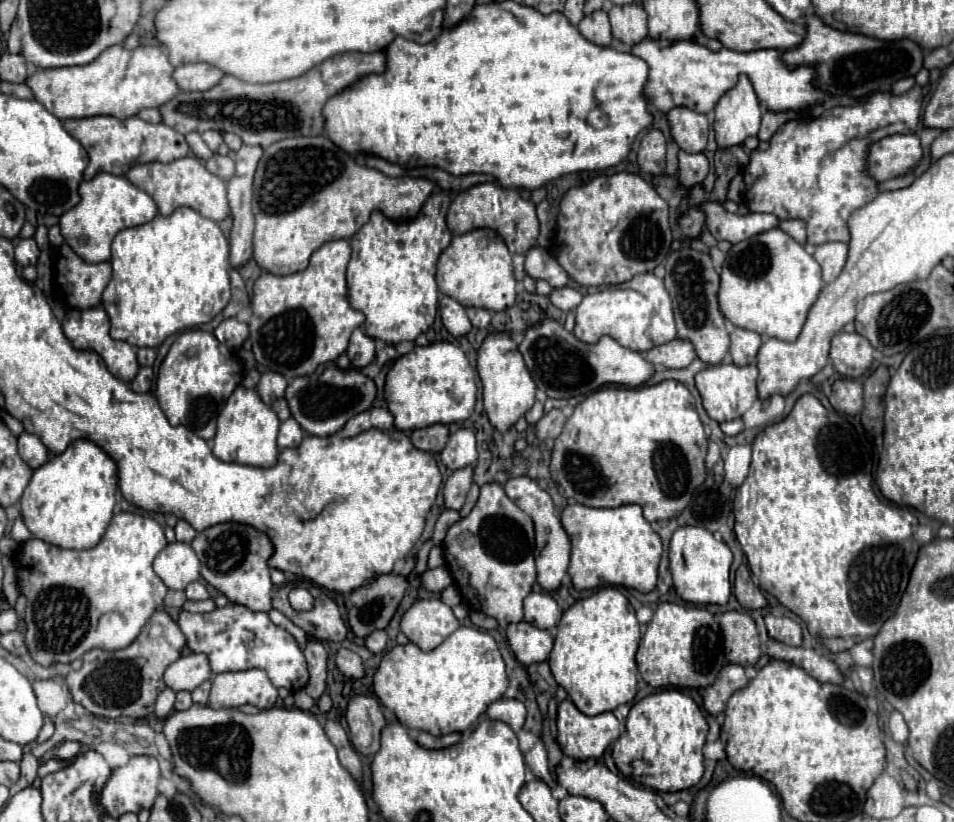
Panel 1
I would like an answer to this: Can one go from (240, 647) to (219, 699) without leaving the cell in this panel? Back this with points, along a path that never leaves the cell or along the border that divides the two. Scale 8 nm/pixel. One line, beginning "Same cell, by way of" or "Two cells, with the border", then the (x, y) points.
Two cells, with the border (212, 677), (218, 675), (218, 673), (261, 669), (266, 672), (270, 681), (279, 688)

